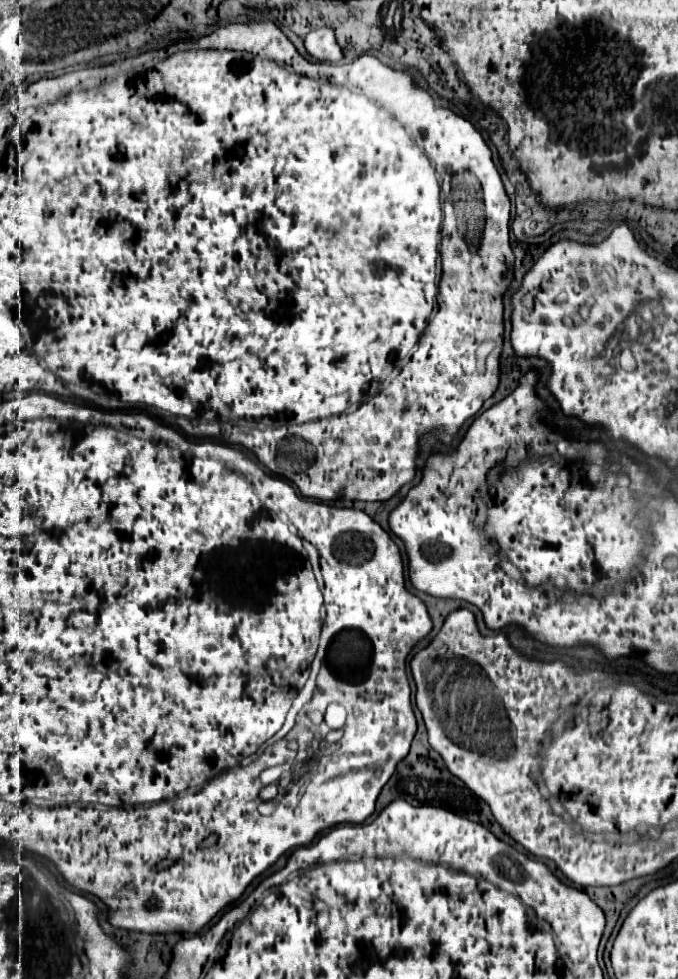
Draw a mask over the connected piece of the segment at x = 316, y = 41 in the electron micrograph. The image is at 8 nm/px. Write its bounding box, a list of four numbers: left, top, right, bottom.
[304,27,344,63]

